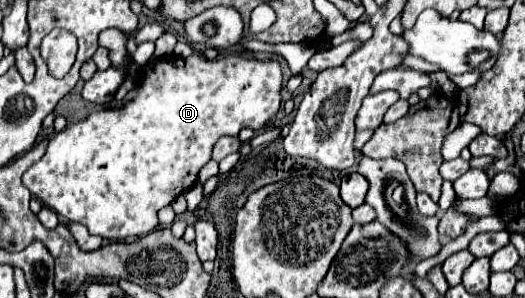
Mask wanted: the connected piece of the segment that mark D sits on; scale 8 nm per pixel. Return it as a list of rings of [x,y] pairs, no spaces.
[[[172,53],[148,61],[138,79],[138,91],[130,103],[120,109],[92,111],[86,119],[52,135],[44,157],[22,175],[22,183],[46,207],[68,221],[86,225],[90,235],[112,241],[124,241],[154,231],[158,227],[158,211],[194,187],[200,169],[212,159],[212,149],[220,137],[238,137],[242,127],[258,131],[280,107],[282,71],[276,61],[244,59],[236,55],[210,61],[202,55],[184,59]]]

